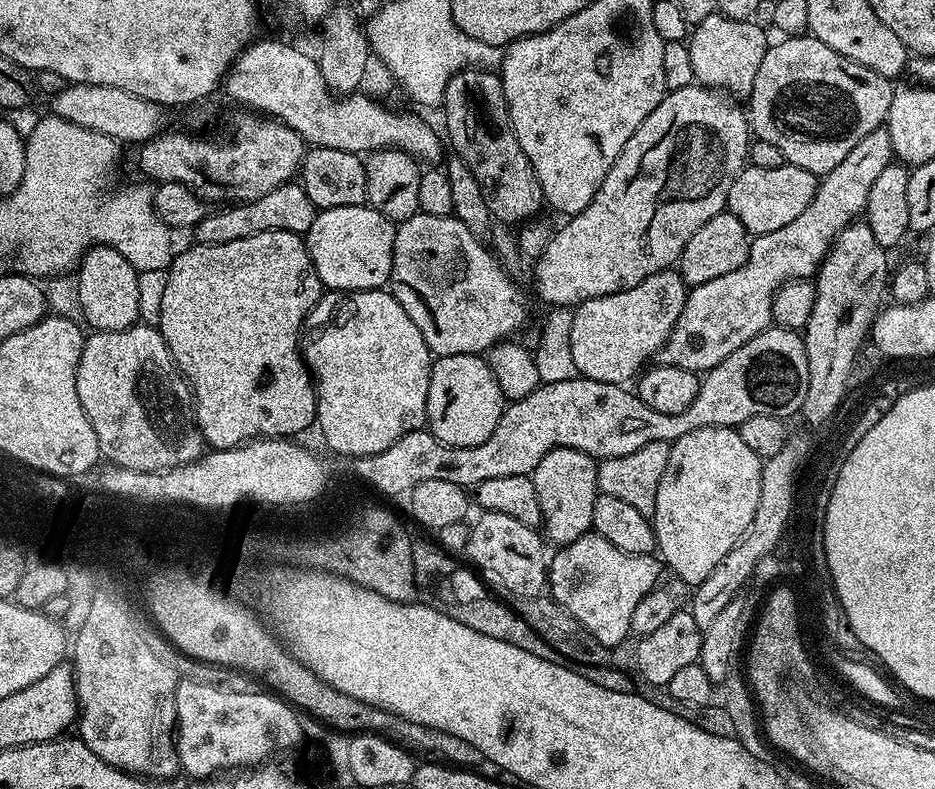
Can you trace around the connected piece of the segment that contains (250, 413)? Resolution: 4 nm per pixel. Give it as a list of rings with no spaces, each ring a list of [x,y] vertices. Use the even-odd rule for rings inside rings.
[[[274,230],[254,234],[250,238],[238,238],[234,242],[221,244],[196,242],[193,245],[193,248],[188,248],[185,252],[177,251],[173,255],[172,265],[166,270],[158,327],[170,350],[172,360],[192,389],[196,424],[204,436],[205,445],[212,450],[236,448],[257,438],[292,438],[297,435],[295,432],[304,432],[308,427],[313,427],[316,424],[316,386],[302,355],[302,329],[305,327],[308,315],[312,313],[312,308],[321,298],[322,285],[314,270],[314,262],[308,253],[305,237],[294,232]]]

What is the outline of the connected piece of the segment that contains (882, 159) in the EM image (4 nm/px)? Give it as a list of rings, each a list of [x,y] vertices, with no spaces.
[[[881,126],[866,134],[866,138],[817,183],[810,206],[806,206],[790,226],[755,237],[746,262],[742,262],[738,270],[697,284],[689,291],[682,314],[678,314],[674,330],[670,330],[670,338],[666,338],[659,350],[659,363],[703,374],[730,358],[738,346],[746,346],[750,338],[766,330],[772,324],[776,291],[791,280],[815,277],[836,235],[863,213],[874,178],[878,178],[893,160],[887,127]]]

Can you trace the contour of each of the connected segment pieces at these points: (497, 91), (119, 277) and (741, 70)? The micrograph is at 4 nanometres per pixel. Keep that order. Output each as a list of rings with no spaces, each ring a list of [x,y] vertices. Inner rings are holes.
[[[464,68],[456,72],[446,86],[444,103],[444,124],[448,127],[446,140],[452,143],[452,152],[462,162],[468,164],[471,174],[481,186],[482,194],[488,203],[489,210],[497,221],[509,226],[520,226],[531,221],[545,207],[542,186],[538,182],[538,174],[534,174],[534,166],[522,154],[522,146],[518,146],[518,138],[514,138],[514,130],[510,122],[510,114],[504,97],[504,87],[499,75],[486,68]]]
[[[105,244],[89,248],[78,265],[74,279],[81,298],[82,320],[89,329],[97,332],[126,330],[141,319],[138,306],[138,273],[134,266],[130,266],[130,262],[126,262],[126,258],[122,258],[118,250],[108,248]]]
[[[713,14],[702,18],[691,31],[692,37],[687,37],[686,43],[690,50],[690,66],[694,66],[695,83],[733,97],[751,96],[758,66],[762,66],[762,58],[770,46],[770,39],[756,22]]]

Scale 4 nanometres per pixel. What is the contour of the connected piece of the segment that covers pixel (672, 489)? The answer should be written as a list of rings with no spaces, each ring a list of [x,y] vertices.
[[[703,428],[673,440],[670,462],[658,486],[658,498],[651,522],[656,532],[656,547],[661,561],[673,572],[677,581],[688,586],[702,582],[714,571],[714,566],[730,554],[730,550],[746,534],[754,522],[756,501],[760,495],[760,470],[762,461],[746,442],[742,442],[736,428]]]

